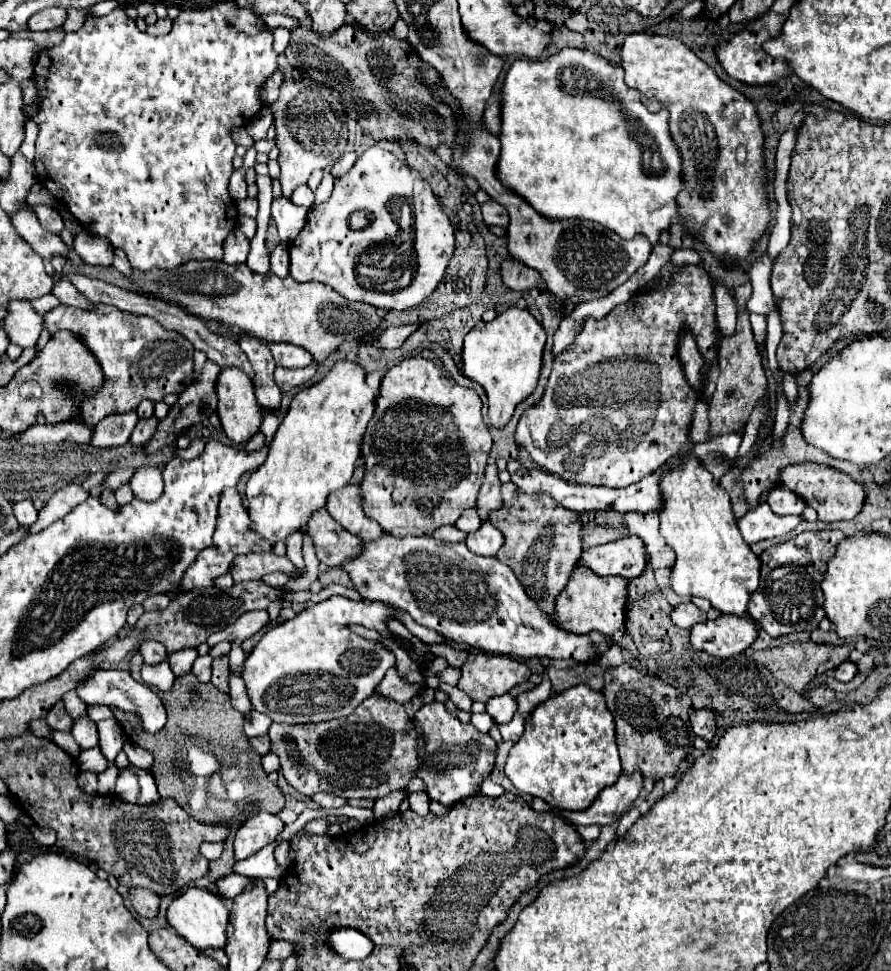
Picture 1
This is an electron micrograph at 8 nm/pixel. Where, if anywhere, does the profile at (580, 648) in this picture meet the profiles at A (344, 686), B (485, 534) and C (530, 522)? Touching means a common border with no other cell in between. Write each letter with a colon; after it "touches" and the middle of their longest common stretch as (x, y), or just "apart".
A: touches (382, 602)
B: touches (476, 553)
C: touches (525, 590)

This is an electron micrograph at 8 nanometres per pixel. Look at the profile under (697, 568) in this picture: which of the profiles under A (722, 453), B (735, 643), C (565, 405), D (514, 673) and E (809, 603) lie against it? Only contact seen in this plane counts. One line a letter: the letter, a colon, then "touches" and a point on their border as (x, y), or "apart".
A: touches (703, 465)
B: touches (734, 615)
C: touches (683, 448)
D: apart
E: touches (757, 586)

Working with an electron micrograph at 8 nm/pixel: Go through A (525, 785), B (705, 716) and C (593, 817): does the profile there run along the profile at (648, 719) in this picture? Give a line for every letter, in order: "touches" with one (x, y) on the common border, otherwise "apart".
A: touches (614, 729)
B: touches (690, 723)
C: touches (633, 772)

